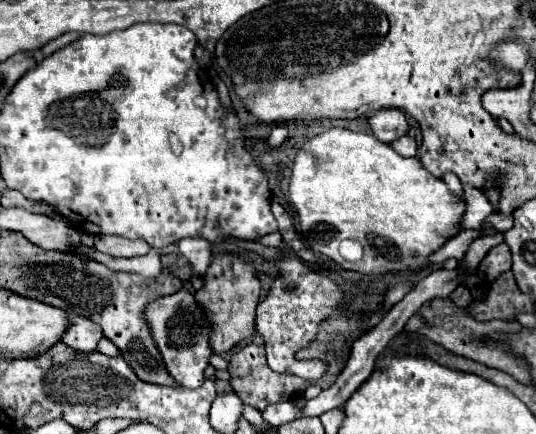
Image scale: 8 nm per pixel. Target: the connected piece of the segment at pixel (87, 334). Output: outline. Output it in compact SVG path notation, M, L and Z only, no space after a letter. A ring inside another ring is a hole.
M67 312L67 316L69 316L69 328L65 330L61 342L79 352L95 350L97 342L103 338L101 328L95 322L91 322L89 318L77 316L73 312Z

